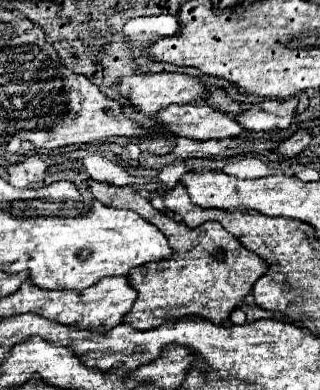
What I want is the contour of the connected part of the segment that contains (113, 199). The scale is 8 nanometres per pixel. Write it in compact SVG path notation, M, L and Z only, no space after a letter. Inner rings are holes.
M89 180L89 190L105 206L137 212L143 220L157 226L171 244L171 258L149 262L127 274L129 284L137 290L137 300L131 312L123 316L123 322L137 330L151 330L161 322L175 322L181 318L205 318L213 324L223 324L223 320L241 306L257 278L267 270L267 262L239 244L239 240L235 240L235 236L231 236L219 222L205 222L199 228L189 228L183 222L175 222L167 214L153 210L151 202L129 186L117 188Z

